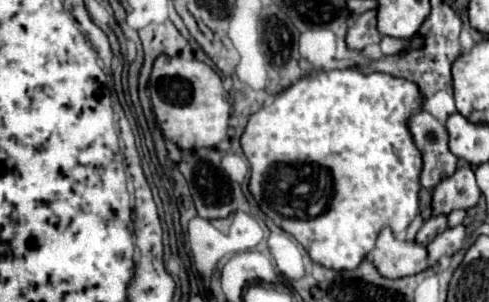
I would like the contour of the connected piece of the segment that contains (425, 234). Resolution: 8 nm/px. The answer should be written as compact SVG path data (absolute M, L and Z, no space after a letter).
M433 216L421 226L421 230L417 232L415 240L417 240L417 244L429 244L445 228L447 228L447 216Z

